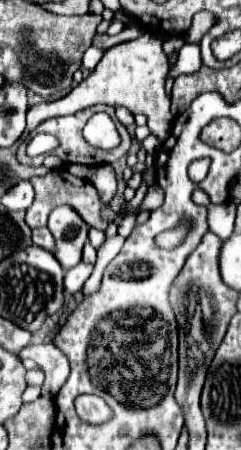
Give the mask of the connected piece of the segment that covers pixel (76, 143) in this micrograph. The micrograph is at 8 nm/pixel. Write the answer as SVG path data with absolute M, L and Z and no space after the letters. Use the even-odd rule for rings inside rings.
M94 105L94 107L90 107L90 109L82 109L82 111L74 113L74 115L46 119L46 121L42 121L42 123L36 127L34 134L37 132L50 133L50 135L58 137L60 145L58 145L58 149L56 149L56 155L58 155L62 161L66 161L66 163L84 163L84 165L90 165L90 167L106 165L106 163L112 163L112 161L120 159L122 155L126 155L126 153L128 153L128 149L130 149L130 143L132 143L132 139L130 139L130 133L126 131L126 127L124 127L122 123L118 123L118 119L116 119L116 115L114 115L114 107L110 107L110 105ZM98 111L104 111L104 113L108 113L108 115L112 117L112 121L116 123L116 127L118 127L118 133L120 133L120 137L122 137L122 143L120 143L116 149L110 149L110 151L96 149L96 147L88 145L88 143L84 141L84 137L82 137L82 127L86 125L88 117L92 117L92 115L94 115L94 113L98 113Z

